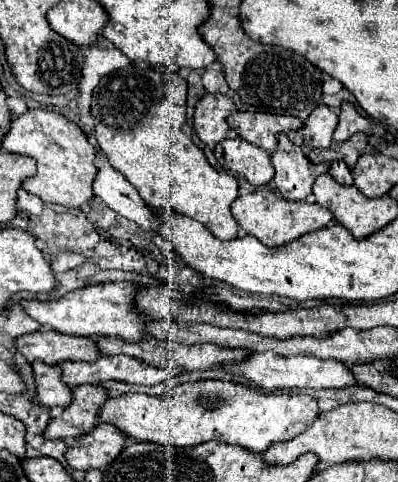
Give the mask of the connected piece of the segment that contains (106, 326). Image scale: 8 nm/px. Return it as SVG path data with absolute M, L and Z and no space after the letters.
M110 282L110 284L94 284L72 290L58 300L22 300L20 306L42 328L50 328L60 334L118 336L128 342L136 342L144 338L144 330L142 330L144 316L138 314L134 308L134 294L136 294L136 284Z

